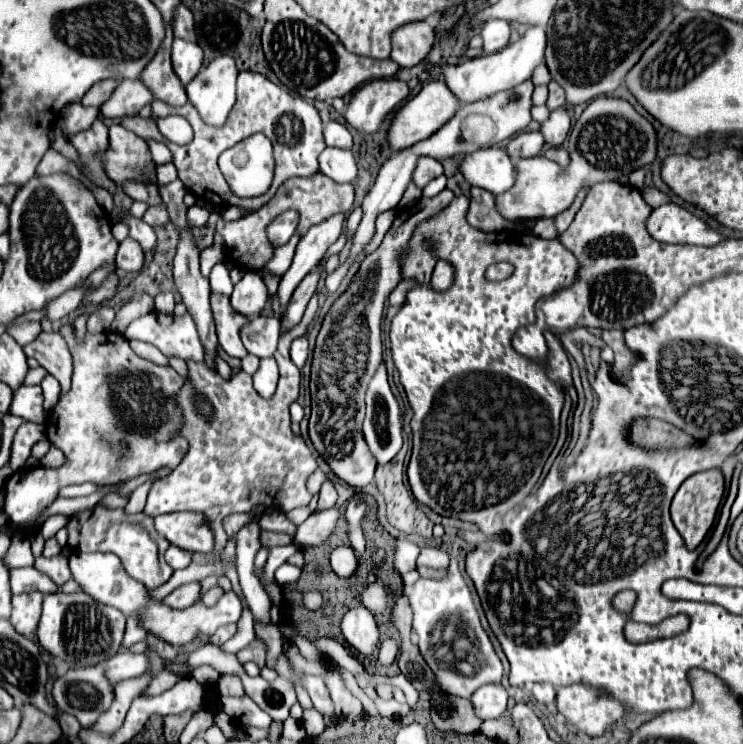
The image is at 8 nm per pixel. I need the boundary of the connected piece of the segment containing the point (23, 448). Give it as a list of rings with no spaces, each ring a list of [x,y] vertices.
[[[23,424],[17,432],[15,432],[15,440],[13,440],[13,448],[11,448],[11,460],[9,466],[13,470],[19,470],[25,466],[25,460],[31,454],[31,446],[37,440],[45,438],[45,426],[43,424]]]

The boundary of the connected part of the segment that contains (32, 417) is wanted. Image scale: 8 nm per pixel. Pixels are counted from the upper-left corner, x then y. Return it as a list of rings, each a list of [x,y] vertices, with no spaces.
[[[21,386],[13,394],[13,402],[9,406],[9,414],[21,416],[29,422],[45,422],[47,414],[43,410],[43,394],[41,386]]]

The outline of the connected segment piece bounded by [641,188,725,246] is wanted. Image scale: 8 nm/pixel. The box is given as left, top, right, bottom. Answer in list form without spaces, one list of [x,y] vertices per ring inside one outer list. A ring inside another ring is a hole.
[[[643,188],[643,200],[655,208],[645,220],[645,230],[657,242],[673,244],[703,244],[717,246],[725,236],[711,228],[703,218],[697,218],[687,208],[669,204],[669,196],[657,188]],[[665,204],[665,206],[663,206]]]

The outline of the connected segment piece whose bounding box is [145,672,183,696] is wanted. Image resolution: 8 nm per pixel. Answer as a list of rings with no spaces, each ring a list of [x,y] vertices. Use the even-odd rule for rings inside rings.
[[[159,672],[159,674],[155,674],[153,682],[149,684],[151,688],[149,688],[145,694],[155,696],[155,694],[159,694],[159,692],[163,692],[163,690],[173,688],[179,680],[183,680],[183,676],[179,676],[179,674],[175,674],[175,672]]]

